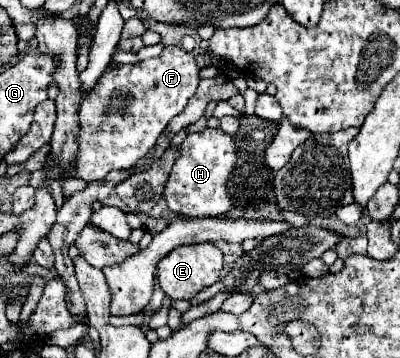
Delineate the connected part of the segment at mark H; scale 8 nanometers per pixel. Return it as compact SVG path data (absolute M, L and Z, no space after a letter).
M206 128L198 134L188 134L180 146L180 154L170 170L170 178L164 184L164 200L174 214L188 218L202 216L220 216L230 212L234 204L234 196L228 192L228 178L238 166L238 148L234 138L228 136L222 128Z

